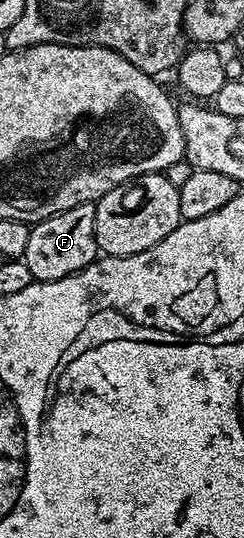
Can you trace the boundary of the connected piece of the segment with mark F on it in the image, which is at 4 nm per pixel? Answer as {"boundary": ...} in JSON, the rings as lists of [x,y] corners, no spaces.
{"boundary":[[[96,203],[71,206],[71,210],[63,210],[45,220],[38,220],[30,227],[23,259],[25,265],[31,269],[34,281],[67,278],[98,259],[99,249],[95,238],[96,209]]]}

